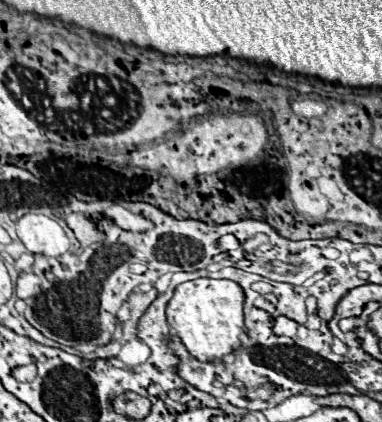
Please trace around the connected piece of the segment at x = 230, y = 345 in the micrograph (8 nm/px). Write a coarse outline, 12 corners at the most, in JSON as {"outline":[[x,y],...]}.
{"outline":[[198,278],[176,288],[168,324],[200,362],[240,348],[244,290]]}

